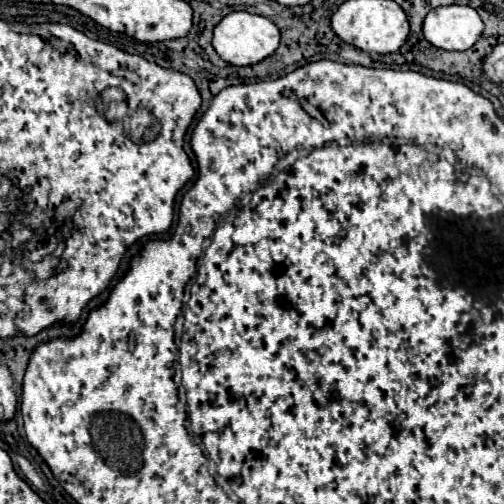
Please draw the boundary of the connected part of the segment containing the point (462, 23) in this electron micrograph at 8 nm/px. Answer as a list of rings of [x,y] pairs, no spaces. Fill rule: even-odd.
[[[440,6],[430,10],[422,22],[424,38],[442,50],[468,50],[482,36],[484,24],[470,6]]]

